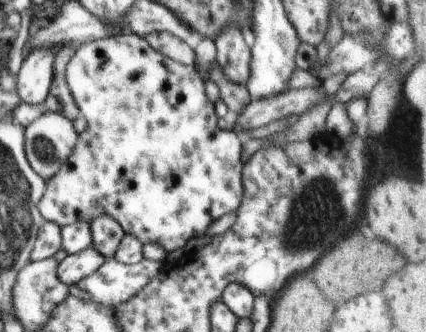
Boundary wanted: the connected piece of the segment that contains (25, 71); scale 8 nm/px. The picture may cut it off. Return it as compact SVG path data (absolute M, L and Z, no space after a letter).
M57 49L31 50L22 61L18 73L18 96L26 104L42 104L50 92L54 80L54 61Z

